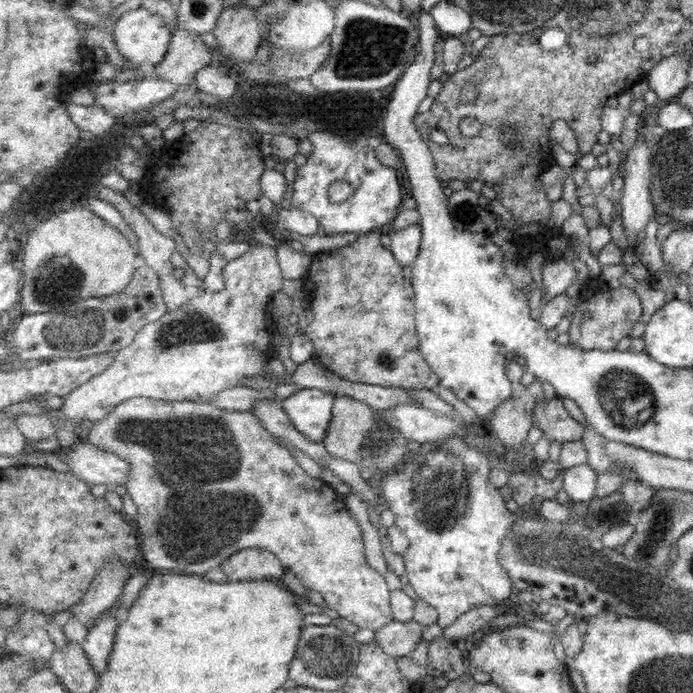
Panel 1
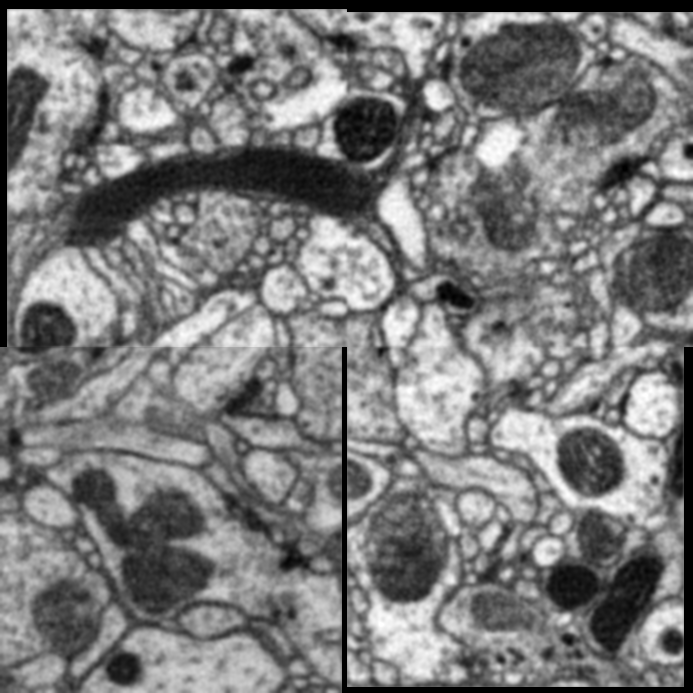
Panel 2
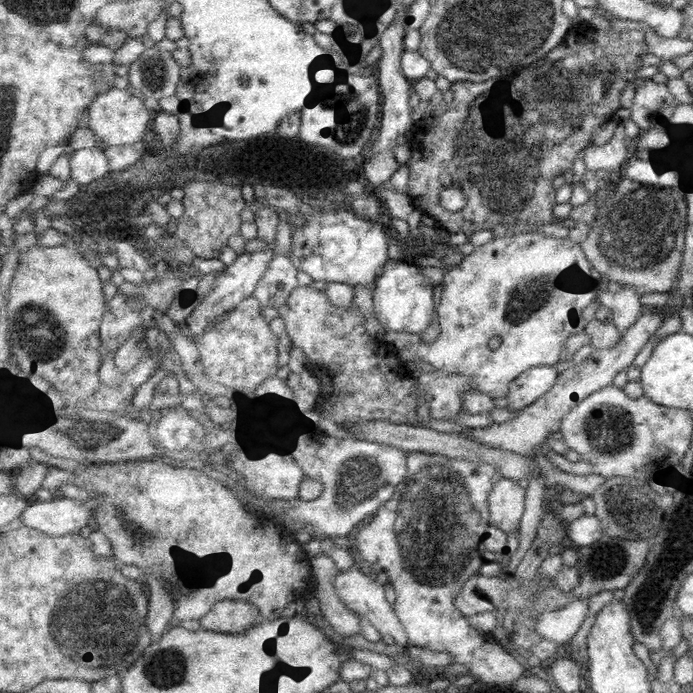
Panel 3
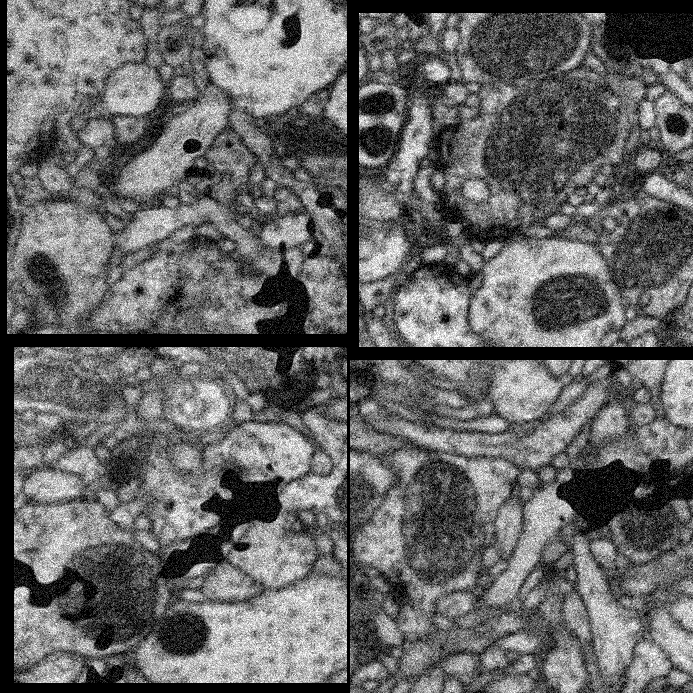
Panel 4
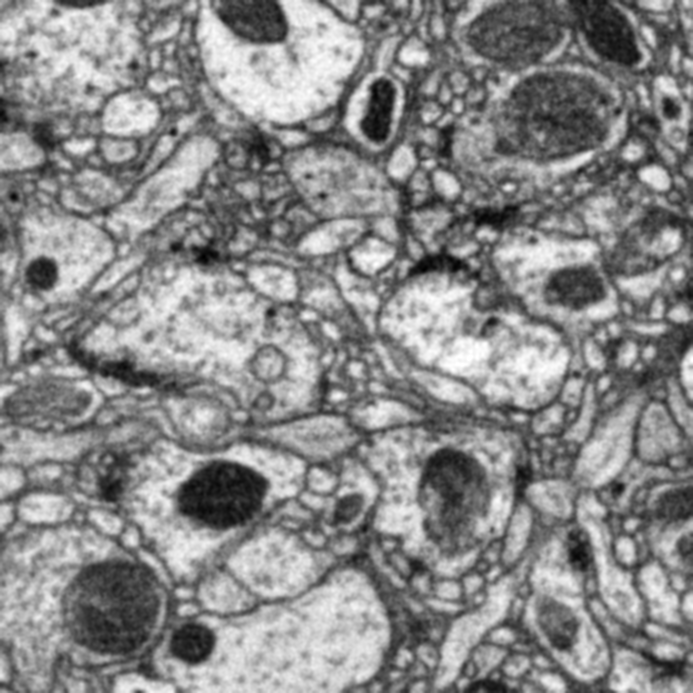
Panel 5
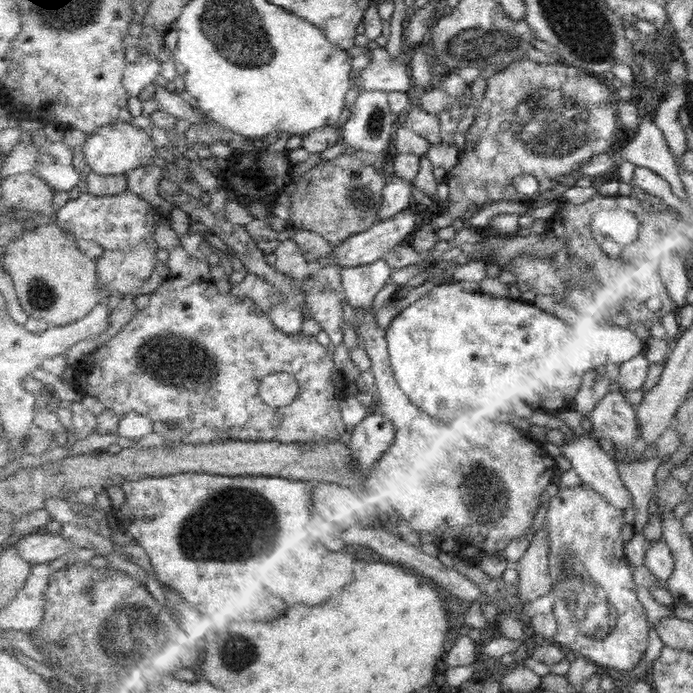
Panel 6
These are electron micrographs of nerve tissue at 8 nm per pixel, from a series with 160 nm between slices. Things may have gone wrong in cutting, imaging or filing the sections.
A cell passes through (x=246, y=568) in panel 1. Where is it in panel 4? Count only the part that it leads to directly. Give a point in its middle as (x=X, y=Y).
(x=227, y=583)

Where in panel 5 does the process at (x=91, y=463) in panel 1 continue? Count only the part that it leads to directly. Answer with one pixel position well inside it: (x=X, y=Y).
(x=41, y=508)

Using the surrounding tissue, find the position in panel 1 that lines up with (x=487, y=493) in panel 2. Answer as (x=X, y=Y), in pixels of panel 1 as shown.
(x=521, y=425)

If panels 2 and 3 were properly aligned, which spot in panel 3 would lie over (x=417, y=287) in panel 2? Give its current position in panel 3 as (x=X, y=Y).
(x=412, y=260)

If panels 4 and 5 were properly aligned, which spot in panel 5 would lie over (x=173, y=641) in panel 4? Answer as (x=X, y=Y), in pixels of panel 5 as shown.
(x=173, y=657)

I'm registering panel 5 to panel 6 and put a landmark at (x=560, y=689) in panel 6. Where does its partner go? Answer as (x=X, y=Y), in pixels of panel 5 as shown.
(x=522, y=690)

